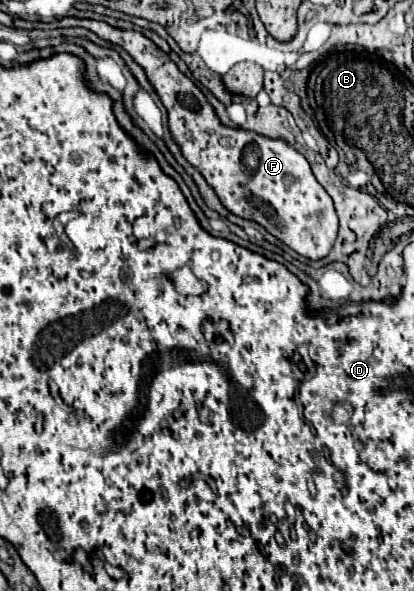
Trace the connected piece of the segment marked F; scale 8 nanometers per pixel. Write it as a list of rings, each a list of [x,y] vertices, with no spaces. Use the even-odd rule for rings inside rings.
[[[63,17],[49,23],[55,27],[85,27],[101,39],[121,45],[131,57],[145,67],[149,81],[169,113],[169,127],[173,139],[179,143],[185,159],[195,165],[207,183],[217,191],[221,203],[243,219],[257,221],[271,235],[281,239],[293,251],[307,259],[325,257],[337,235],[337,215],[331,197],[315,179],[307,159],[297,153],[281,137],[265,137],[247,129],[225,127],[211,107],[205,93],[185,77],[179,67],[161,51],[149,37],[131,29],[117,29],[105,21]]]

